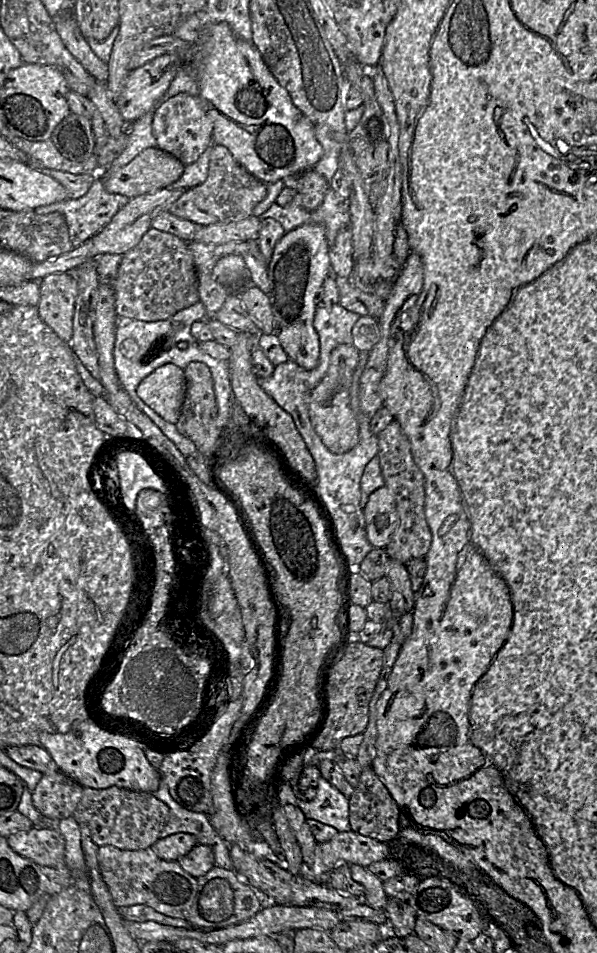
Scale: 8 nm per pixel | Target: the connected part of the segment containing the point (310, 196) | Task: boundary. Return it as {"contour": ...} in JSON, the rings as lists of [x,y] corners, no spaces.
{"contour":[[[314,168],[304,172],[287,176],[284,185],[302,194],[303,207],[307,210],[317,209],[323,202],[330,181],[318,173]]]}

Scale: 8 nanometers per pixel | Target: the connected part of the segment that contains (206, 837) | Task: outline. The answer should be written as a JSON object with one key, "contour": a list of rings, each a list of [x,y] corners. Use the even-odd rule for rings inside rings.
{"contour":[[[163,780],[160,781],[159,788],[154,795],[170,809],[169,821],[161,831],[160,838],[167,838],[178,833],[194,835],[199,844],[211,847],[216,866],[226,870],[234,870],[228,843],[212,827],[209,817],[205,813],[192,812],[179,805],[171,797]]]}

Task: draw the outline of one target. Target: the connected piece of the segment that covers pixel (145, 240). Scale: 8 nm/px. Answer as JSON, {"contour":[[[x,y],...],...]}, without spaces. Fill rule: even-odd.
{"contour":[[[152,227],[149,228],[140,242],[123,254],[122,262],[114,280],[114,288],[116,293],[116,313],[119,318],[125,317],[145,322],[166,320],[177,312],[199,302],[198,275],[188,242],[171,233]]]}

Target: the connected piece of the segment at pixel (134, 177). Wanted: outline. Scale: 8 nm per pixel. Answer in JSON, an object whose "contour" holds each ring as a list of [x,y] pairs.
{"contour":[[[149,147],[124,167],[108,171],[103,169],[97,175],[102,175],[103,185],[107,192],[133,198],[167,188],[182,176],[184,168],[185,165],[172,154],[158,147]]]}

